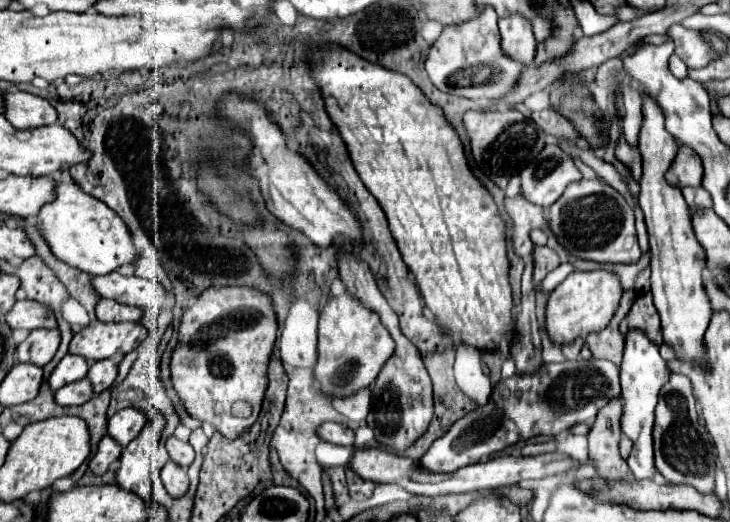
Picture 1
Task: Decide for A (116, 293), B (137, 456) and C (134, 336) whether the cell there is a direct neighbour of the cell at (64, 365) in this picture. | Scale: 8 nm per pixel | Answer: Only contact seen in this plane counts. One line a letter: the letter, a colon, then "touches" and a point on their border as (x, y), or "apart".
A: apart
B: apart
C: touches (79, 356)

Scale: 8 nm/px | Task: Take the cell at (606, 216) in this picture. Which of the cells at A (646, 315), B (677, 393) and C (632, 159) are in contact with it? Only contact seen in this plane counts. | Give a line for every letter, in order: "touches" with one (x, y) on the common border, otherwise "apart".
A: apart
B: apart
C: apart

